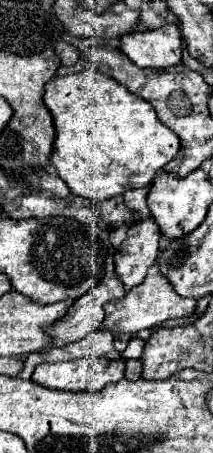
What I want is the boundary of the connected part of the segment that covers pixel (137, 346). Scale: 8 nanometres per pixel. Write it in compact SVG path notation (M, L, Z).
M130 338L128 340L128 346L126 346L126 350L124 350L124 358L140 358L142 356L142 350L144 350L144 340L140 340L140 338Z

